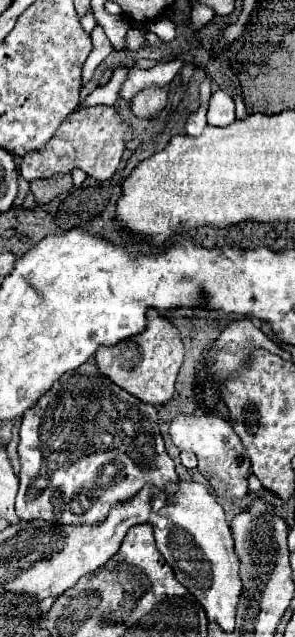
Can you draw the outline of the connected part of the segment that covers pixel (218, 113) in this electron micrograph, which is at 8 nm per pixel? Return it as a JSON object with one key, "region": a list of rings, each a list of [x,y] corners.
{"region":[[[217,90],[211,94],[209,110],[207,110],[207,122],[211,126],[229,126],[235,120],[235,102],[229,94],[223,90]]]}

